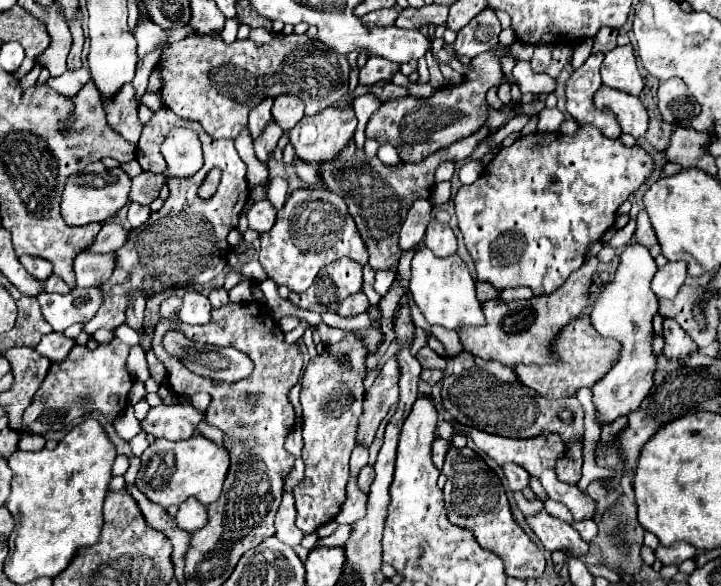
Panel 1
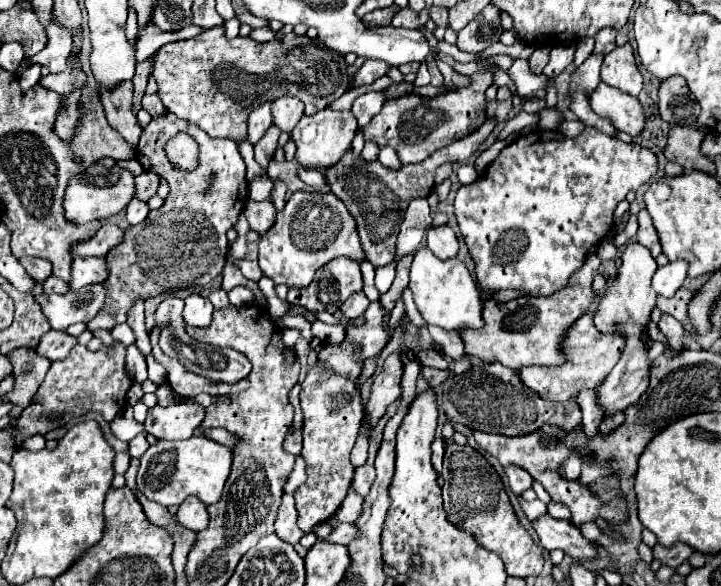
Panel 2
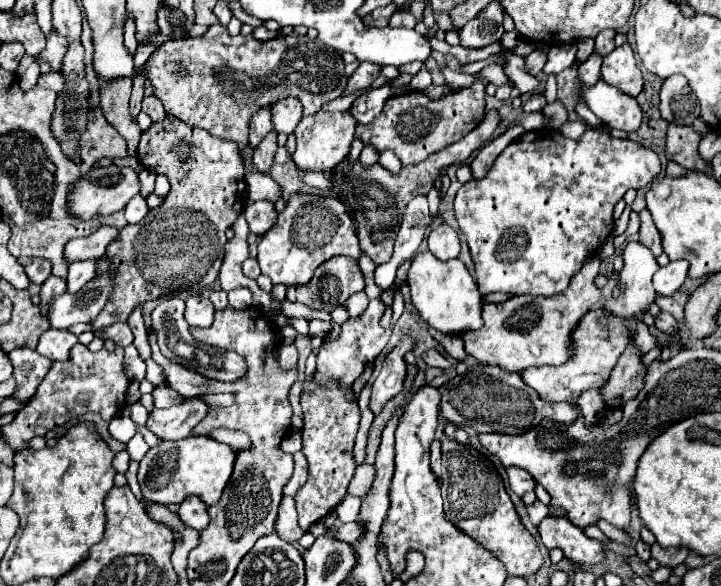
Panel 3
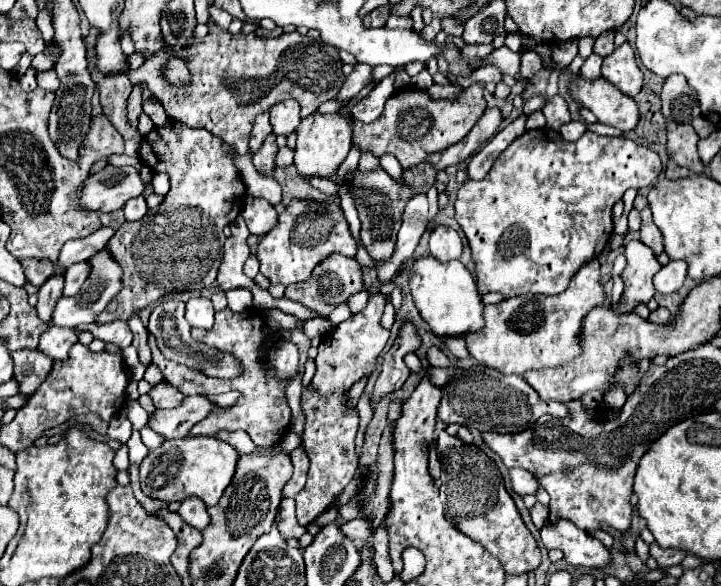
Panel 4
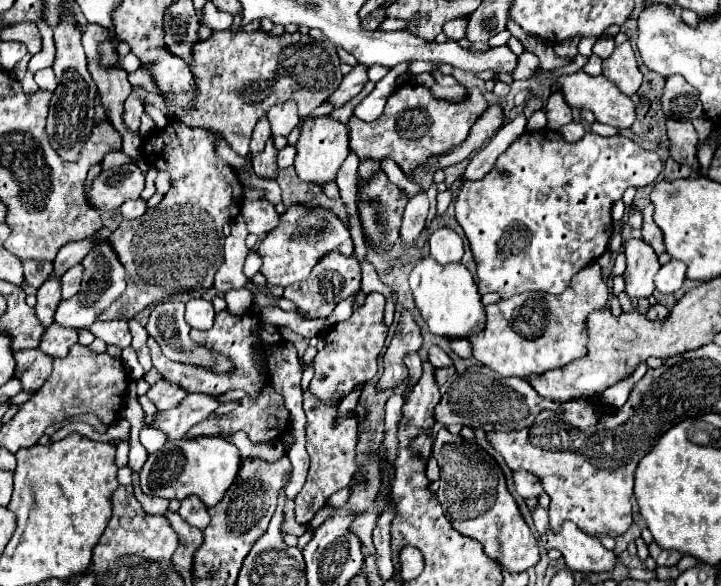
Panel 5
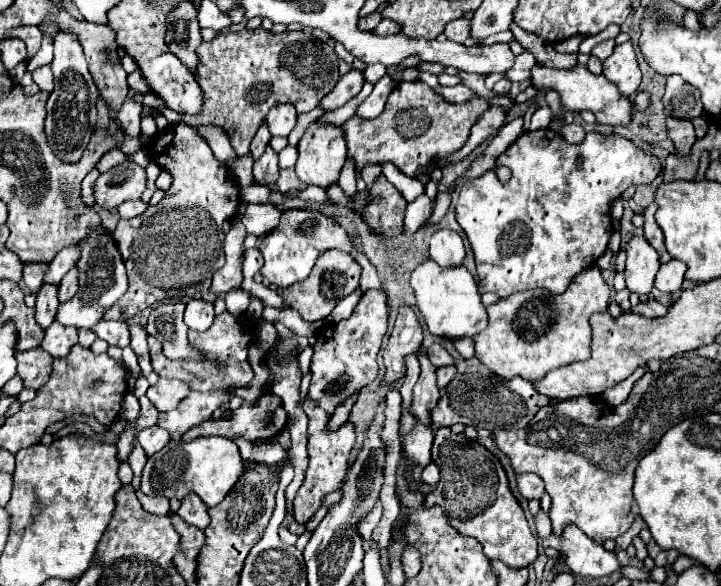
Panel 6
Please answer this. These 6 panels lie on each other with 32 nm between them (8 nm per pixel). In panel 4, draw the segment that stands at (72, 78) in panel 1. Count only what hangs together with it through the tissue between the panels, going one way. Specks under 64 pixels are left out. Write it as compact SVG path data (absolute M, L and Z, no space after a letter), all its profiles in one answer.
M54 70L38 72L38 74L36 74L36 82L38 82L38 86L40 86L40 88L44 88L44 90L52 90L52 92L60 86L60 82L58 82L58 78L56 78L56 72L54 72Z

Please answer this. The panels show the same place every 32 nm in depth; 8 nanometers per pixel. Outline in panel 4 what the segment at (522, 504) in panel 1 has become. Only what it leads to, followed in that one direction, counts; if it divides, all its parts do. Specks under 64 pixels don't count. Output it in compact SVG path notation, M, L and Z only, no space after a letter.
M536 502L534 508L530 508L530 516L532 516L534 526L536 526L538 530L542 530L542 528L546 526L546 522L548 522L548 508L542 506L540 502Z

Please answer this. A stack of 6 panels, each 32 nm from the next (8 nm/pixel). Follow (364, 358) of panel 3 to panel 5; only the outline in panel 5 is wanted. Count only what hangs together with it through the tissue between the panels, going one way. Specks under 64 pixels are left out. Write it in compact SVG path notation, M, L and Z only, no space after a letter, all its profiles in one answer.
M380 292L366 294L366 300L354 314L328 328L318 336L318 354L312 360L314 378L310 382L310 392L328 408L334 408L342 398L346 398L356 386L370 382L378 372L378 354L384 346L388 326L384 324L386 298Z

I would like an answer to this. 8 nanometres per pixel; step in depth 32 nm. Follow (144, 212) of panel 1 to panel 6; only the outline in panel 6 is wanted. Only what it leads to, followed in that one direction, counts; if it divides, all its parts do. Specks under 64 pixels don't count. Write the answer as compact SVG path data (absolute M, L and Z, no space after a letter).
M132 200L132 202L120 204L120 206L118 206L118 212L120 212L122 218L136 218L136 216L140 216L146 208L148 208L146 202L142 202L142 200L136 200L136 202L134 202L134 200Z

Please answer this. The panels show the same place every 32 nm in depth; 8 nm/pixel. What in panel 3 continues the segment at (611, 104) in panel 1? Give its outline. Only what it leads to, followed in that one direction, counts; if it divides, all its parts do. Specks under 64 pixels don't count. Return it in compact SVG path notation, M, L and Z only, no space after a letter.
M598 80L594 86L580 88L580 100L606 124L624 132L636 132L642 122L642 110L638 102L620 92L618 88Z

